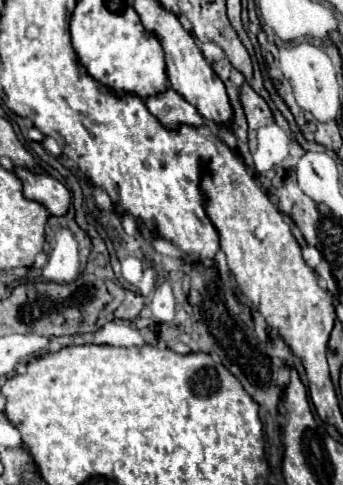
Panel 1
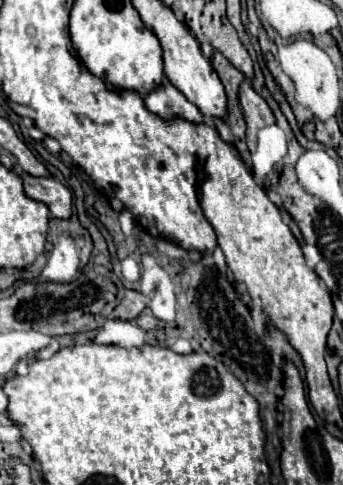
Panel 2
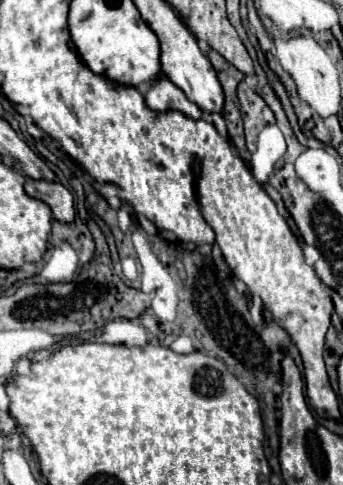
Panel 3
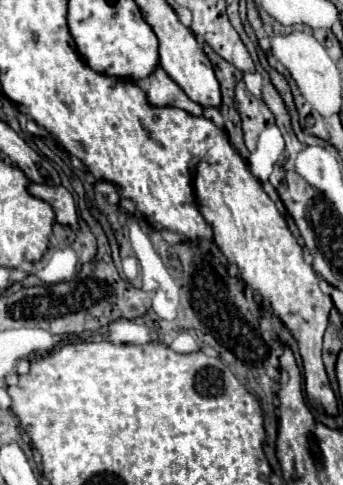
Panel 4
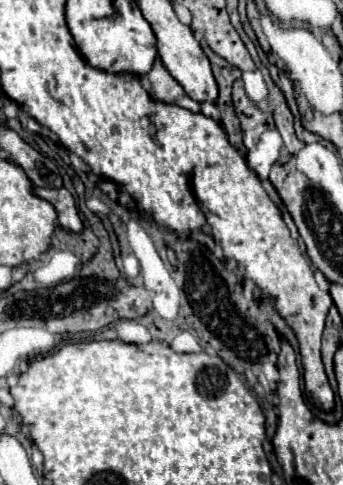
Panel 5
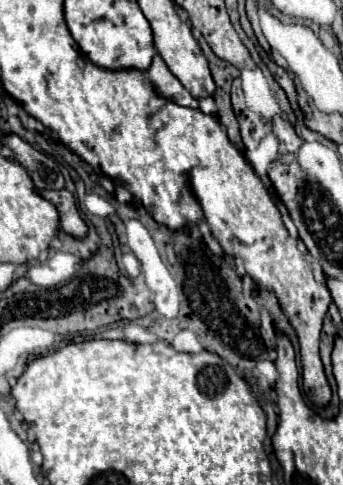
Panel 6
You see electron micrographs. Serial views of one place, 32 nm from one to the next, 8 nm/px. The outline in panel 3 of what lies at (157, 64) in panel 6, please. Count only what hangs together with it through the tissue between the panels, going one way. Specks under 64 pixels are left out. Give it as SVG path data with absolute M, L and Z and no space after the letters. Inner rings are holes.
M162 76L158 82L154 82L150 86L150 90L146 92L146 106L154 112L170 112L170 110L178 110L184 116L192 118L192 120L200 120L202 118L202 110L192 104L184 92L180 92L180 88L176 88L166 76Z

